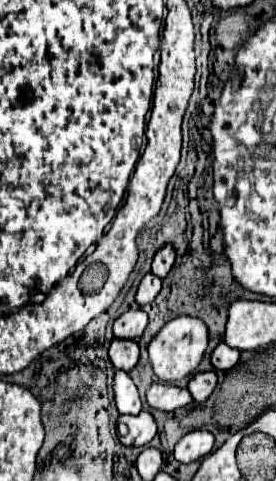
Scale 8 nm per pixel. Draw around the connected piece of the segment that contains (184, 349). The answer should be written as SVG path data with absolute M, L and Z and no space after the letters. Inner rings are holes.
M178 316L174 320L166 322L166 326L148 344L148 356L150 356L152 370L164 382L182 380L190 374L194 374L196 366L200 364L200 360L204 356L206 346L208 346L206 324L198 318L192 318L192 316Z

